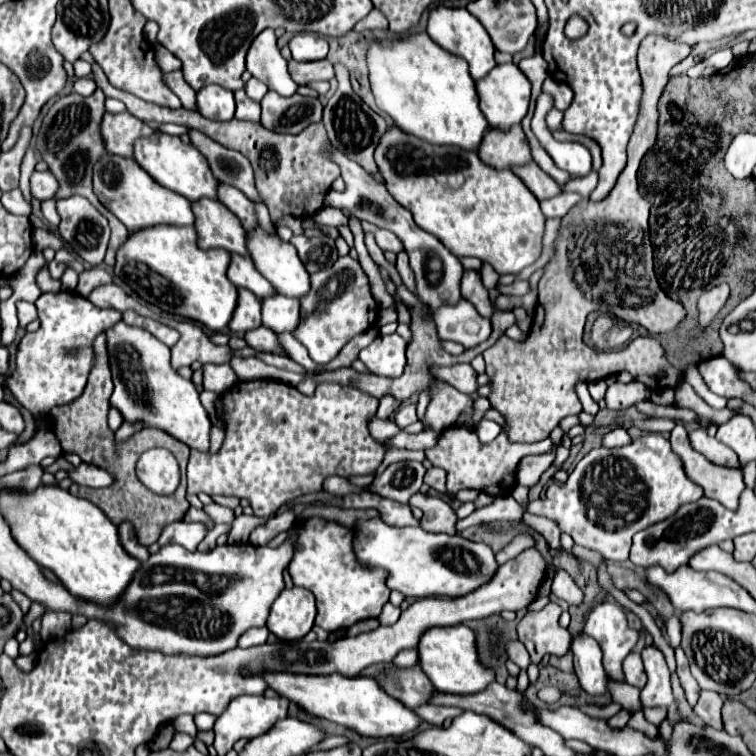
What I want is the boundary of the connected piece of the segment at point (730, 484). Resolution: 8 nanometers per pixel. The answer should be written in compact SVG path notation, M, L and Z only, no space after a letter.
M677 423L669 437L673 453L681 459L685 475L703 489L703 493L711 499L717 499L727 509L737 509L737 501L741 491L745 489L741 469L727 469L719 465L711 465L701 453L697 453L691 443L687 429Z

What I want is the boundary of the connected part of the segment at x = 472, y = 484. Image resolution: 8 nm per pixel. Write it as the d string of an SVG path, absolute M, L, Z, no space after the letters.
M453 425L453 427L447 427L441 431L441 437L435 447L425 449L425 457L435 467L445 469L449 493L457 493L461 489L475 489L475 491L483 491L493 497L503 497L503 495L511 495L511 491L515 489L515 483L517 483L515 473L517 473L519 461L527 455L549 453L551 449L553 449L551 439L543 439L543 441L531 443L531 445L519 445L519 443L509 441L505 431L501 431L495 437L495 441L481 443L473 429Z

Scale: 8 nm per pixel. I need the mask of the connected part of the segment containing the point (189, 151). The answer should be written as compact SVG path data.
M155 131L151 137L141 137L133 143L133 159L163 187L187 197L189 201L199 201L201 197L215 199L217 179L211 173L207 159L191 145L183 143L179 137Z

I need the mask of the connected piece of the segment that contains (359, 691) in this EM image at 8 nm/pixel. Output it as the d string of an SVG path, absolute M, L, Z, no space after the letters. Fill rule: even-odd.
M267 673L265 683L281 697L297 703L303 711L343 725L367 737L401 737L417 729L421 719L401 701L387 695L375 681L367 677L343 677L339 673L327 677L311 677L299 673Z

